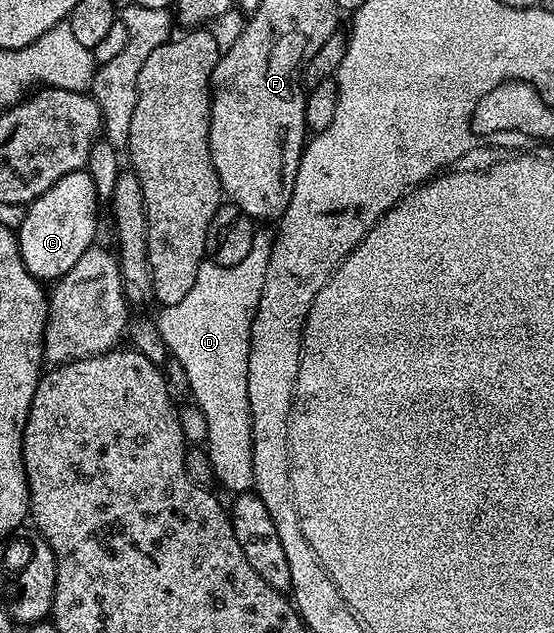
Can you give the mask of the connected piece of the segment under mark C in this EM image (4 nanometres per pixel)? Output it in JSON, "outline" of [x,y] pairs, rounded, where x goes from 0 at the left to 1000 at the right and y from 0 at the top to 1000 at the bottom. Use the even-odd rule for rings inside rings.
{"outline":[[[152,267],[112,276],[90,302],[61,313],[42,332],[43,344],[32,360],[36,401],[47,428],[76,447],[99,447],[148,409],[155,395],[168,392],[173,374],[173,316],[170,283]]]}

